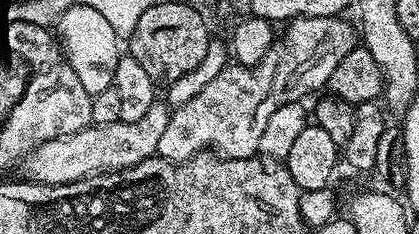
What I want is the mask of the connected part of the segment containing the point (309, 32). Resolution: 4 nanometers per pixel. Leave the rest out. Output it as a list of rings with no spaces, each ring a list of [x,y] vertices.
[[[314,16],[313,18],[294,18],[283,27],[284,35],[277,37],[272,46],[262,56],[262,60],[256,66],[242,66],[229,64],[215,76],[206,88],[198,92],[196,96],[184,106],[175,107],[171,111],[166,132],[158,140],[156,154],[165,158],[168,162],[185,162],[193,158],[195,154],[207,151],[211,148],[215,153],[225,158],[251,158],[259,151],[262,132],[266,132],[266,123],[282,104],[290,104],[307,99],[307,94],[320,90],[332,81],[334,68],[346,56],[346,52],[354,49],[358,42],[358,34],[352,31],[348,22],[337,16]]]

